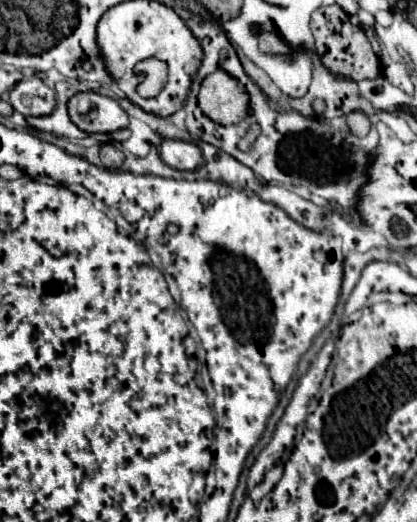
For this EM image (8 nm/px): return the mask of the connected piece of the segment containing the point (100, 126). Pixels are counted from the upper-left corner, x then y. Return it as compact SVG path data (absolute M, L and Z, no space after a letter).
M79 92L69 100L71 120L85 132L111 134L129 126L125 110L107 96L95 92Z

